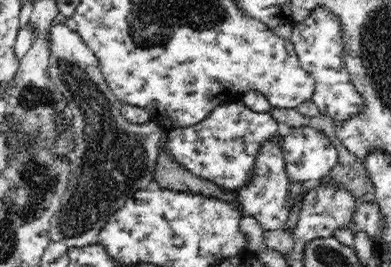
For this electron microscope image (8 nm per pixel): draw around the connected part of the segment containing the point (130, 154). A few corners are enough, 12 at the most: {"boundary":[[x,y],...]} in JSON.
{"boundary":[[50,29],[75,150],[50,242],[98,243],[153,188],[165,130],[133,124],[97,56]]}

